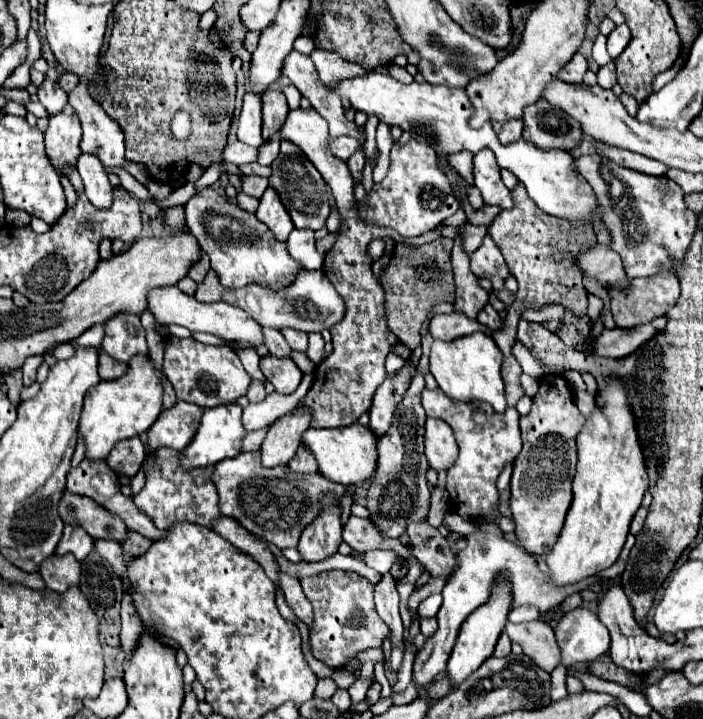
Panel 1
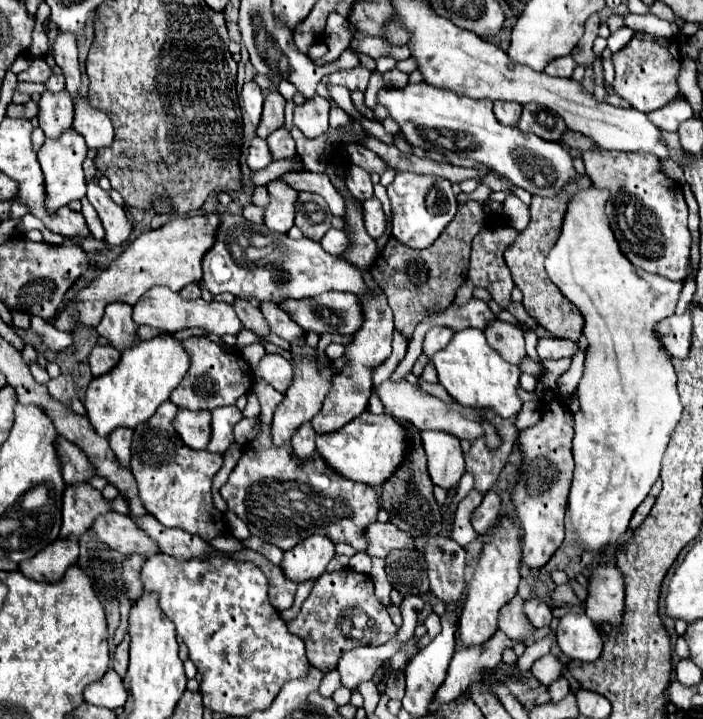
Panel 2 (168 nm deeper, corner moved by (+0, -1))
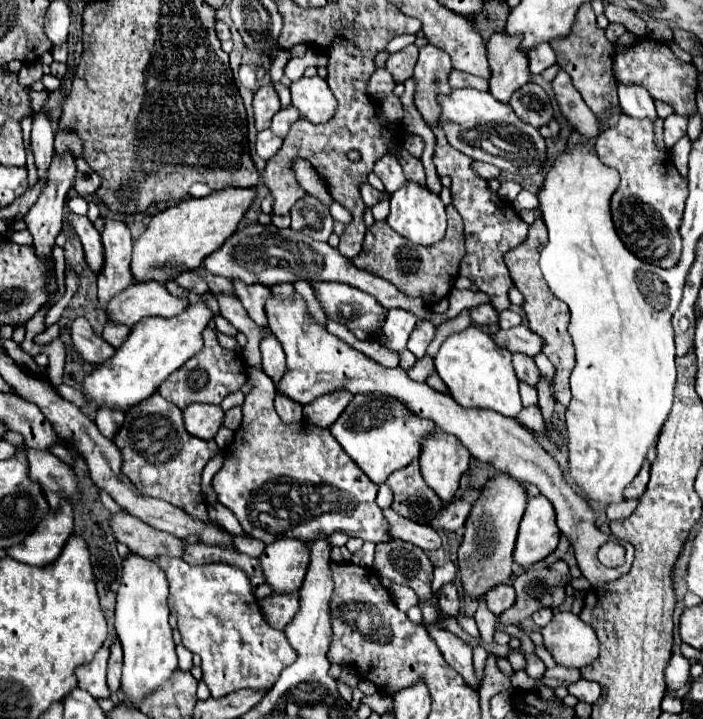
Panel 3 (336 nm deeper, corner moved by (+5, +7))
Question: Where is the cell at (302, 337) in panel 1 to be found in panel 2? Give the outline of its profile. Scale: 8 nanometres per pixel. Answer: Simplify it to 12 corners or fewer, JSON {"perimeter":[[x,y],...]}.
{"perimeter":[[262,303],[272,333],[294,343],[304,331],[278,305]]}

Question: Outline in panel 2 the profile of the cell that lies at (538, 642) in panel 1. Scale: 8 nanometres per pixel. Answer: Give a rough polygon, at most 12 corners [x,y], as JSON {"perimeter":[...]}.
{"perimeter":[[516,595],[498,617],[498,629],[512,641],[526,643],[536,627],[522,615]]}

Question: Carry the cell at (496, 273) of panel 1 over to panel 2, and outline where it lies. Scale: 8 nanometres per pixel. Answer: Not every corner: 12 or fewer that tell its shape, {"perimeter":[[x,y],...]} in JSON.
{"perimeter":[[484,227],[472,239],[468,279],[506,307],[514,281],[504,249],[512,227]]}

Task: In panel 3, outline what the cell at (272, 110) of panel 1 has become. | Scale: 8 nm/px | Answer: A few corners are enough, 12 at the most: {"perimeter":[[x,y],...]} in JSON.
{"perimeter":[[273,85],[255,91],[257,131],[269,129],[281,109]]}

